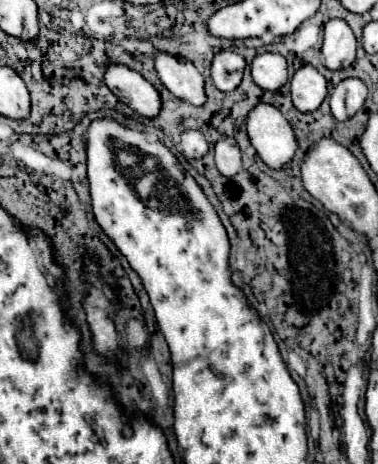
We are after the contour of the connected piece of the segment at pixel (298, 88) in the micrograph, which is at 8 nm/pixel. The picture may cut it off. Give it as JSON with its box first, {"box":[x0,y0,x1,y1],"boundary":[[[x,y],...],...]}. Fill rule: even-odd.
{"box":[291,65,327,111],"boundary":[[[303,65],[291,79],[291,97],[293,105],[303,111],[315,111],[323,103],[327,95],[327,81],[325,77],[311,65]]]}

